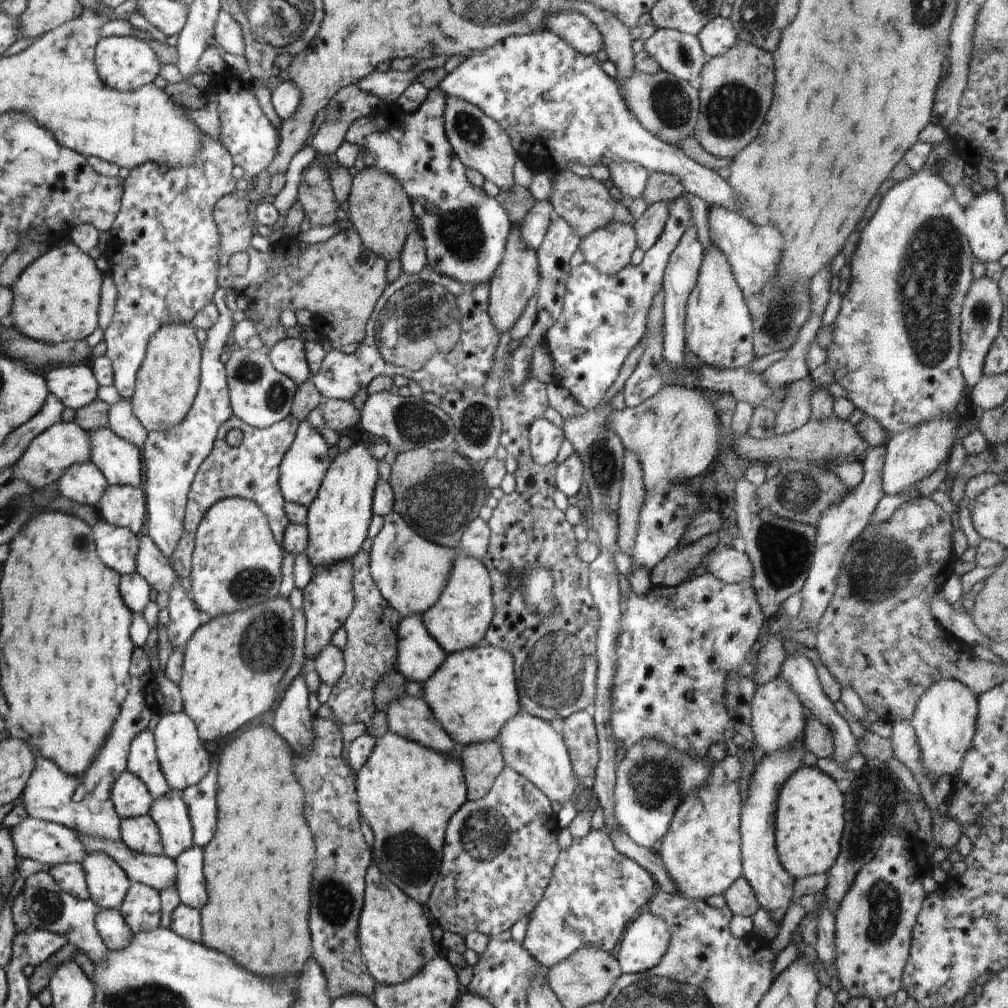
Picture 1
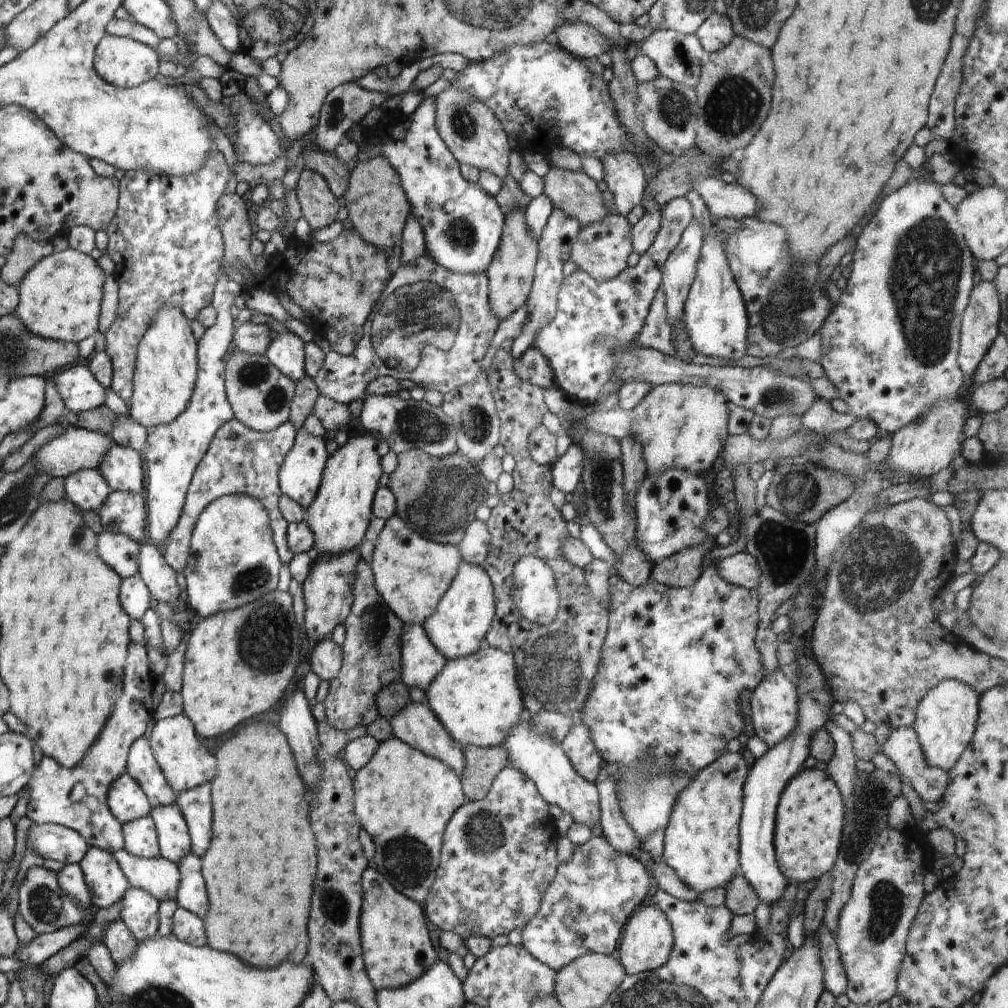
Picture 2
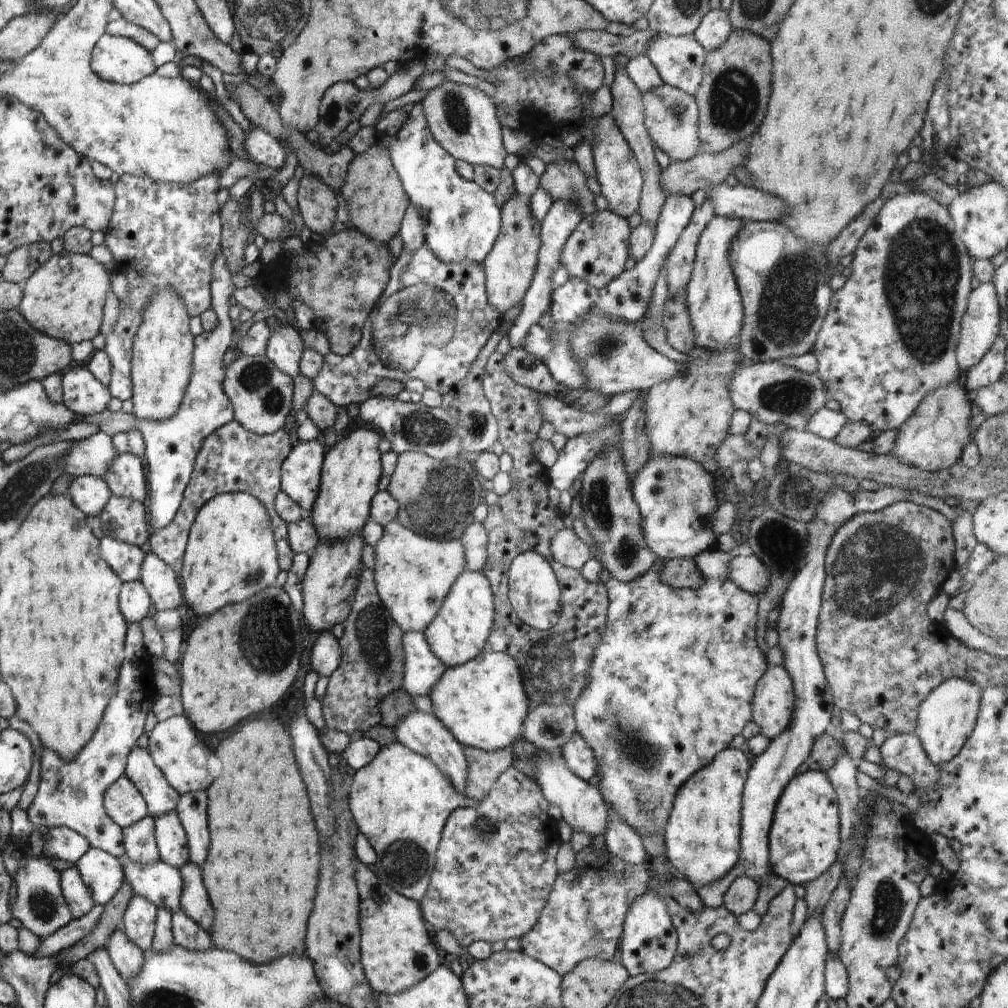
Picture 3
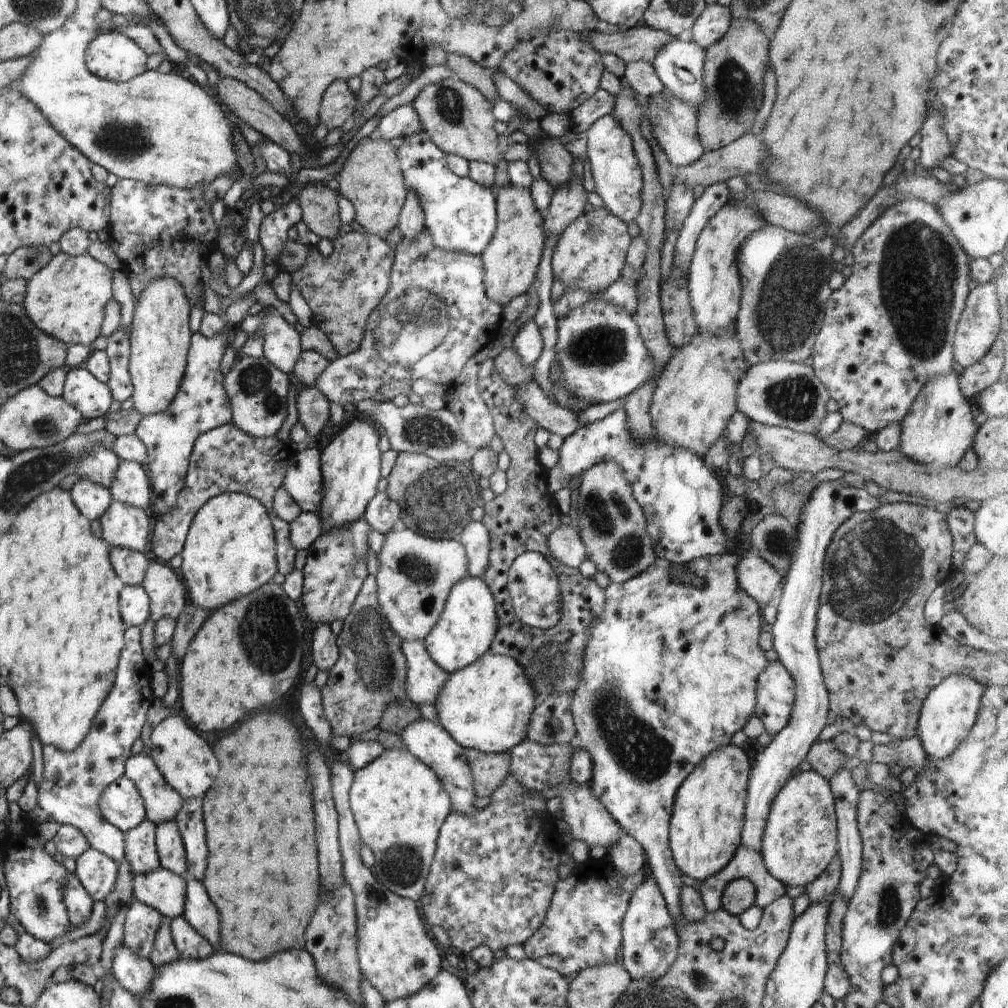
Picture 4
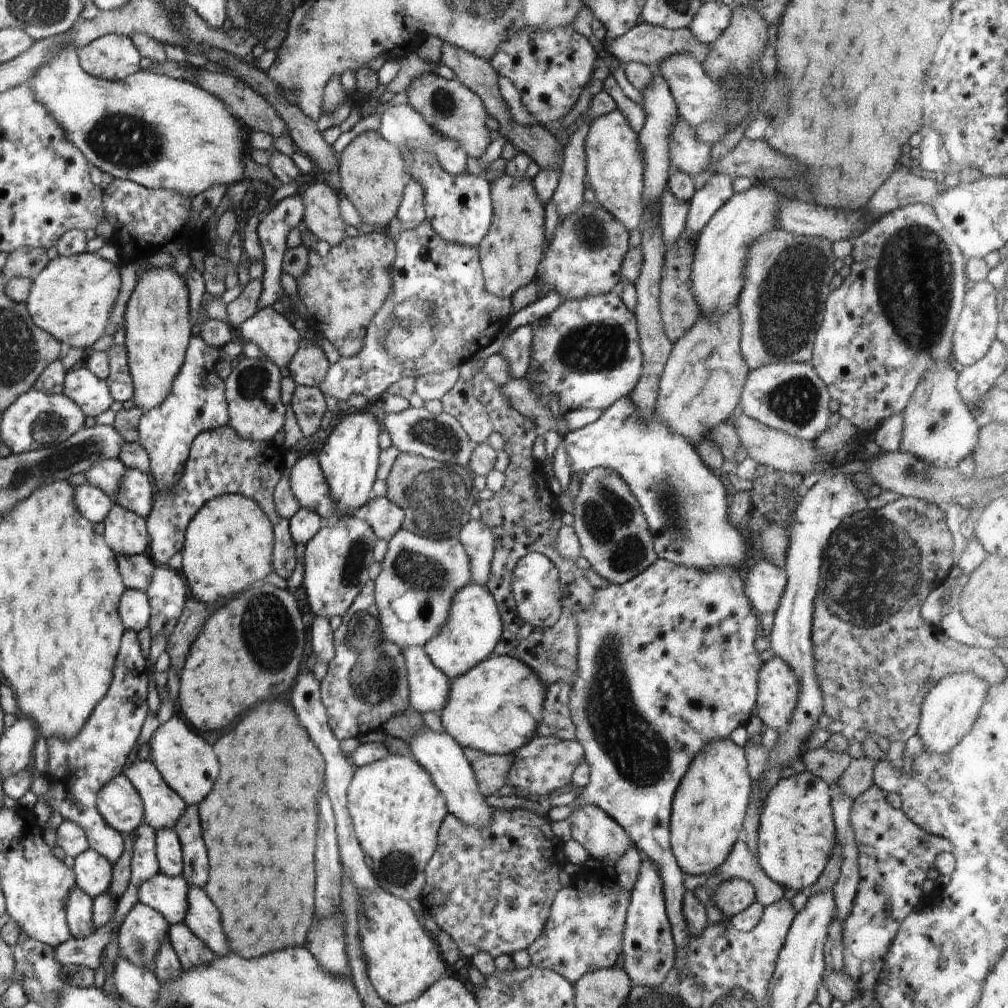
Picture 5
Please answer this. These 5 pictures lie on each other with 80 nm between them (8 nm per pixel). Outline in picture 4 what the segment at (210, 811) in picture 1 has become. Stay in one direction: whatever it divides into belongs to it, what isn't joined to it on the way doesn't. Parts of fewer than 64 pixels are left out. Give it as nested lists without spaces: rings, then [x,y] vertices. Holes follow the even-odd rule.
[[[201,798],[183,799],[182,808],[175,818],[185,846],[187,874],[197,881],[203,880],[206,860],[208,860],[206,832],[202,822],[202,800]]]

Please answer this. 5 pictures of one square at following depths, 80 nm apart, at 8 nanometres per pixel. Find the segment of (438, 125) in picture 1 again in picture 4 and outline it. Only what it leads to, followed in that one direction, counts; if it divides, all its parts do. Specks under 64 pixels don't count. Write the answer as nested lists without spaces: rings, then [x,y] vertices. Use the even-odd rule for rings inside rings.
[[[416,133],[405,137],[402,146],[397,148],[399,168],[405,184],[418,196],[425,214],[426,230],[430,232],[435,247],[443,251],[462,251],[471,255],[480,255],[488,246],[497,225],[497,206],[495,194],[468,177],[456,176],[447,166],[445,154],[424,134]]]

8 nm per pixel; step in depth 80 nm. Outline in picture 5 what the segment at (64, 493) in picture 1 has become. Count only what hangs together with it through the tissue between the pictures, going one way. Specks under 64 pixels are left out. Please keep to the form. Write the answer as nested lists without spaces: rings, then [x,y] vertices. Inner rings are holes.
[[[89,482],[76,487],[75,500],[80,512],[94,522],[104,522],[113,508],[110,496]]]

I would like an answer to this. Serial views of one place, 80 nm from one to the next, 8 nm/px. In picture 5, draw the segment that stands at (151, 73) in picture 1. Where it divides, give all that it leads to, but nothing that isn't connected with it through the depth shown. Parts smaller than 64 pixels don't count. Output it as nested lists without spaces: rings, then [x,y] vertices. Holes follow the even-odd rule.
[[[110,33],[77,50],[81,67],[90,76],[121,81],[133,75],[140,64],[140,53],[130,37]]]

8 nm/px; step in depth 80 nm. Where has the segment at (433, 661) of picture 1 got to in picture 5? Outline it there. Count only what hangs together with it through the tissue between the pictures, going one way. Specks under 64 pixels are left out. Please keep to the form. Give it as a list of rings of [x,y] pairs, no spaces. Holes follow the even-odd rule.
[[[408,647],[402,651],[407,666],[412,710],[421,715],[442,712],[449,699],[451,680],[432,664],[424,647]]]

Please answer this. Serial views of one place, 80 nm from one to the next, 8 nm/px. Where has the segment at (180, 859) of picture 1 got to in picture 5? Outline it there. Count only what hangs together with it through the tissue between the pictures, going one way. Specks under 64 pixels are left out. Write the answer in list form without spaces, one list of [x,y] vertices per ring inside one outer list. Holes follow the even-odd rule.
[[[189,887],[184,923],[217,957],[230,954],[226,936],[220,928],[220,914],[204,889]]]

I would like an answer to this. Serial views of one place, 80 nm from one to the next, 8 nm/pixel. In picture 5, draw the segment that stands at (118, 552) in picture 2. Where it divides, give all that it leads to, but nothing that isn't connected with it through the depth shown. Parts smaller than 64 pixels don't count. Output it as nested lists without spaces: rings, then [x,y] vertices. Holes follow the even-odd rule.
[[[149,555],[138,556],[118,556],[118,568],[120,568],[121,576],[127,588],[139,590],[145,593],[149,584],[153,580],[153,570],[155,566]]]

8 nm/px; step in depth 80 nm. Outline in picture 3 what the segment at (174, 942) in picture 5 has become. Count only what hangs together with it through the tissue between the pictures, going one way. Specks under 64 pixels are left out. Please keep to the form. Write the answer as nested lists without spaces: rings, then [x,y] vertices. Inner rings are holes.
[[[181,909],[173,912],[171,923],[176,945],[191,951],[205,951],[214,948],[213,940],[208,932],[186,916]]]

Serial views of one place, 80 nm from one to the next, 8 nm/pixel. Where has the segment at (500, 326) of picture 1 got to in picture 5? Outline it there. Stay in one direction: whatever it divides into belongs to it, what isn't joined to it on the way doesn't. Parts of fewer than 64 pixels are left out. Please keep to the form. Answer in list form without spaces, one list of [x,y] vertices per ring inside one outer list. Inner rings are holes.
[[[500,173],[489,187],[494,216],[485,238],[477,246],[478,259],[485,289],[497,297],[510,299],[519,288],[534,283],[537,278],[538,265],[546,249],[545,205],[538,198],[533,181],[526,177]]]

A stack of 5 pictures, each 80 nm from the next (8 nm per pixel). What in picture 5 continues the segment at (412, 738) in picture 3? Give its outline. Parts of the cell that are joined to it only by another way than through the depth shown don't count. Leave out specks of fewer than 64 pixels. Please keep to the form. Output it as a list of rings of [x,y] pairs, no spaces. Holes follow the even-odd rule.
[[[428,728],[415,736],[409,744],[413,758],[433,778],[435,787],[443,794],[450,814],[459,818],[465,825],[484,829],[491,823],[494,811],[486,804],[485,796],[479,791],[474,771],[461,747],[448,733],[439,733]]]

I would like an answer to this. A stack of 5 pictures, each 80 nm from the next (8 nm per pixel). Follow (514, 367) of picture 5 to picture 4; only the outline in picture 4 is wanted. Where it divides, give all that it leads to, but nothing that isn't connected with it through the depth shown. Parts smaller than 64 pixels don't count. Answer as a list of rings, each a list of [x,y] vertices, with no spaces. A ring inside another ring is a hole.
[[[532,320],[524,323],[513,337],[510,347],[517,352],[523,365],[534,365],[543,349],[542,334],[536,323]]]

